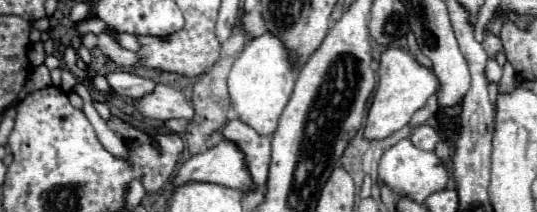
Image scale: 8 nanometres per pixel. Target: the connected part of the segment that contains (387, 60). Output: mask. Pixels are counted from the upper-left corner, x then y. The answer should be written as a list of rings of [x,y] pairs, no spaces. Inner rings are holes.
[[[389,47],[389,49],[385,49],[381,53],[381,63],[379,63],[377,75],[379,75],[379,85],[377,85],[373,103],[369,107],[367,123],[365,123],[365,133],[363,133],[369,141],[385,139],[391,133],[399,131],[401,127],[409,125],[413,113],[423,109],[427,99],[431,95],[435,95],[435,91],[439,87],[439,81],[437,81],[435,73],[429,67],[421,65],[417,61],[417,57],[411,55],[409,51],[393,49],[393,47]]]

